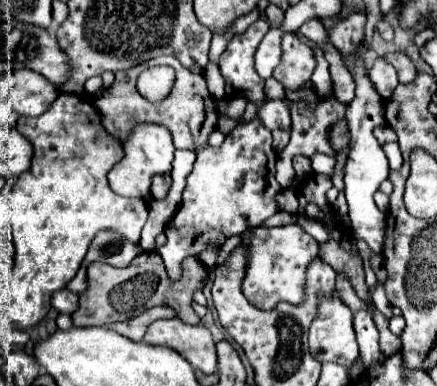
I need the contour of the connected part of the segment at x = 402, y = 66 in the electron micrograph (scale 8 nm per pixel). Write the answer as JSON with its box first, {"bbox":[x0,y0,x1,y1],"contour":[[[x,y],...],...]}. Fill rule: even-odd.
{"bbox":[383,53,417,83],"contour":[[[387,53],[383,59],[389,61],[395,67],[401,83],[409,83],[411,79],[415,79],[417,69],[415,69],[415,65],[411,63],[411,59],[405,53]]]}

